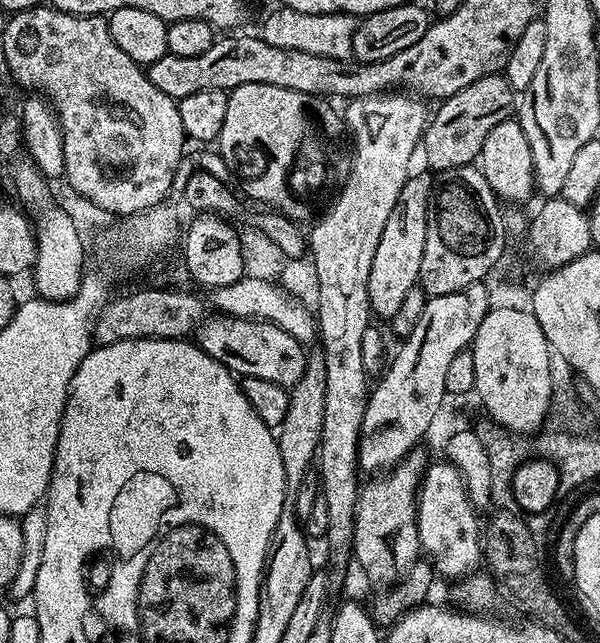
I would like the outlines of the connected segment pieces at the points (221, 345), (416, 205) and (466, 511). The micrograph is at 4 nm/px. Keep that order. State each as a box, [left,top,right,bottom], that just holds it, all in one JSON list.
[[194,315,309,389],[368,171,433,318],[416,462,482,578]]

